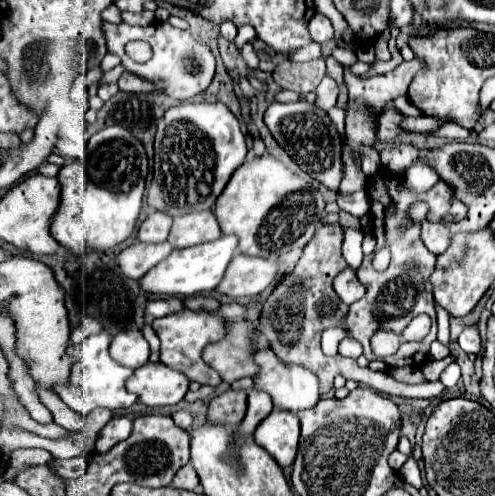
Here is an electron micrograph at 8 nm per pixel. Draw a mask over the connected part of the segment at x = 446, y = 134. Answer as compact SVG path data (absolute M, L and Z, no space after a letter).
M446 122L442 124L440 128L436 128L434 132L428 132L428 136L440 136L440 138L446 138L446 140L458 140L458 142L466 142L470 138L470 132L458 124L452 124L452 122Z

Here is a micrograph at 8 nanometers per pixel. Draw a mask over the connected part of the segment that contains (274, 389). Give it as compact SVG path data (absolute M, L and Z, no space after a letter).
M258 348L254 352L254 362L256 366L260 368L258 374L254 376L254 388L262 390L262 392L268 392L272 396L272 402L276 408L282 408L282 410L290 410L290 412L300 412L300 410L306 410L306 408L312 408L318 400L320 400L320 392L318 392L318 378L302 368L302 366L290 366L290 364L284 364L276 358L276 354L272 352L272 348Z

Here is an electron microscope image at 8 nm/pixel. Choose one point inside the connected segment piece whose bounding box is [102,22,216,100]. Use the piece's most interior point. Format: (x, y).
(181, 67)

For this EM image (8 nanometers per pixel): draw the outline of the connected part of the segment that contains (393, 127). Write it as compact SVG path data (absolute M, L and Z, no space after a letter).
M386 108L380 116L378 116L378 128L376 128L376 134L380 140L392 140L394 136L398 136L402 130L398 128L398 122L402 120L404 116L394 108Z

